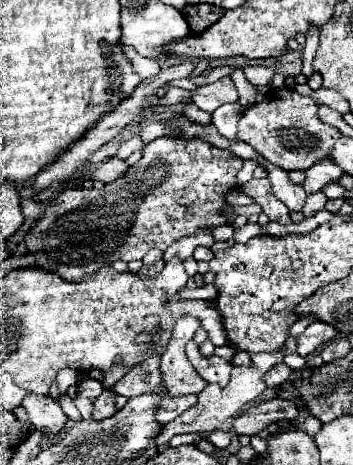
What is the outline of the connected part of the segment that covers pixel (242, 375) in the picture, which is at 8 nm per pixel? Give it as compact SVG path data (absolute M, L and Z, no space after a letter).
M289 337L285 341L285 349L283 351L273 351L273 353L261 353L261 355L251 355L251 367L233 367L231 371L231 381L227 387L219 387L217 383L211 383L205 387L205 391L201 391L199 401L195 407L191 407L189 411L181 413L177 419L173 419L171 423L163 425L161 435L157 437L157 445L165 445L169 443L171 437L181 435L181 433L211 433L215 429L219 429L227 419L235 417L241 413L243 405L251 403L253 399L257 399L263 391L265 391L265 383L261 379L261 375L273 367L273 363L281 363L285 353L295 351L295 337Z

